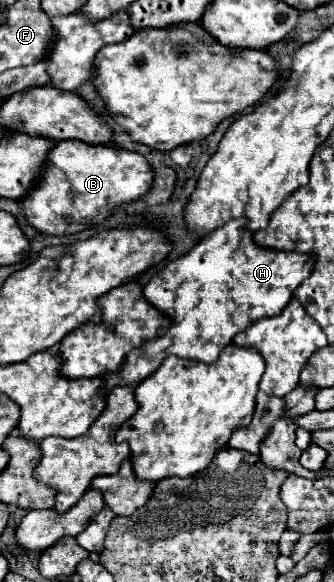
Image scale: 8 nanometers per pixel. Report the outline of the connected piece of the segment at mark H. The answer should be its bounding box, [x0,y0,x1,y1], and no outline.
[104,216,314,390]

